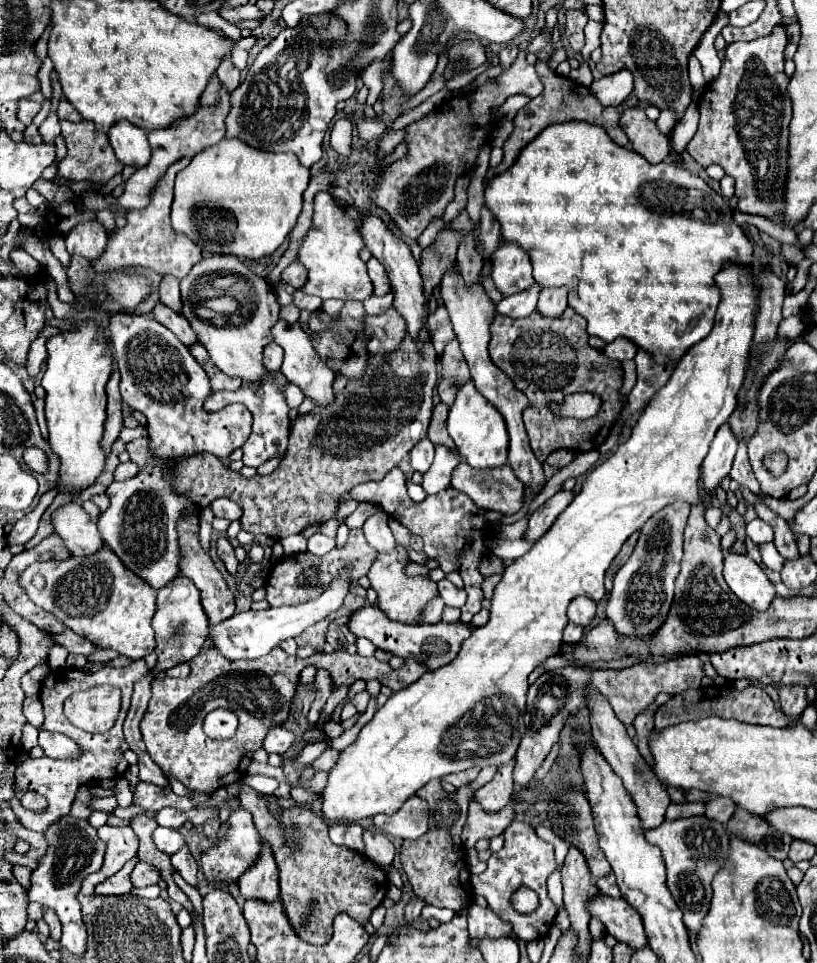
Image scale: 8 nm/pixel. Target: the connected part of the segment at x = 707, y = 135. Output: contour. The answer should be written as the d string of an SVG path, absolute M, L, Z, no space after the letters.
M778 24L770 36L754 42L726 46L726 60L716 80L704 86L698 98L700 124L688 142L688 154L700 164L720 164L736 180L738 210L782 224L782 200L788 172L788 126L792 104L788 96L790 78L784 74L786 28Z

